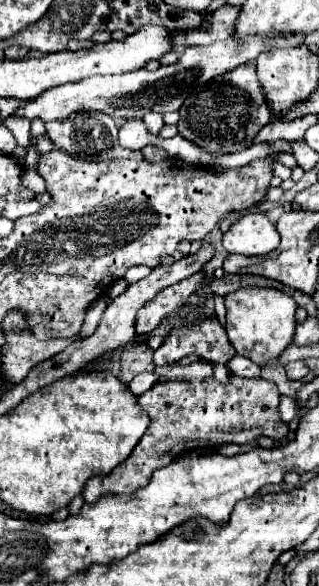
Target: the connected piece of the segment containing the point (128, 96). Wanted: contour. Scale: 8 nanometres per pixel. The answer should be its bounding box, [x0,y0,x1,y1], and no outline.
[16,37,302,121]

